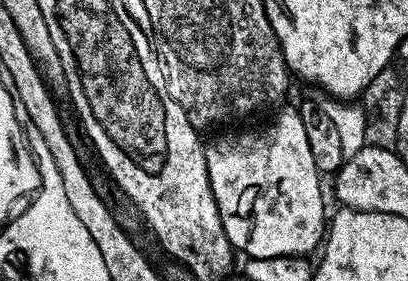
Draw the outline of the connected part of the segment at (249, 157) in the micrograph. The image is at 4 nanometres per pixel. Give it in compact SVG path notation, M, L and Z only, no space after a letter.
M281 108L276 118L273 119L272 125L268 125L265 129L248 129L245 133L228 133L225 137L220 137L217 141L208 141L204 147L206 155L206 167L208 168L208 178L210 179L210 187L214 191L214 199L216 206L220 212L222 219L222 227L226 231L226 235L230 239L233 250L245 253L248 257L256 257L257 262L268 261L272 257L304 257L321 248L322 242L326 237L326 217L324 221L324 193L320 190L320 180L322 174L316 168L314 163L314 155L310 155L310 142L306 139L306 131L302 128L302 119L300 118L299 108L292 109Z

